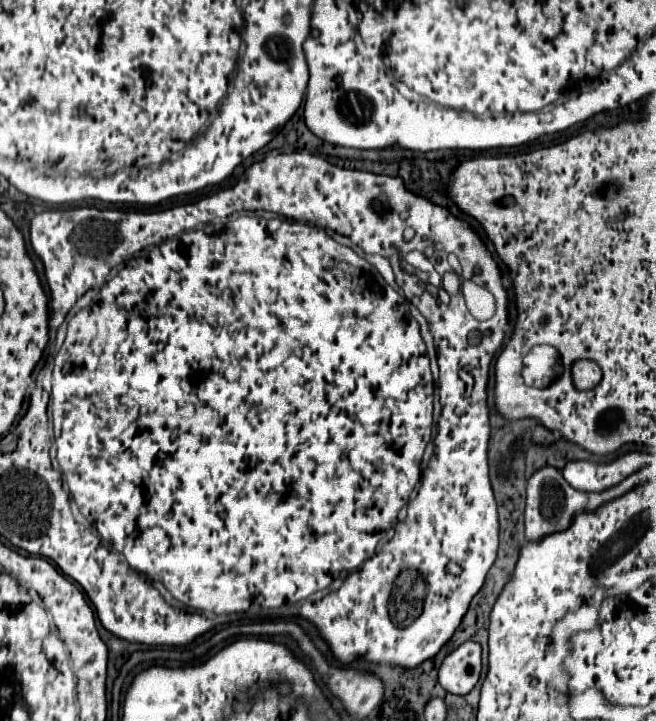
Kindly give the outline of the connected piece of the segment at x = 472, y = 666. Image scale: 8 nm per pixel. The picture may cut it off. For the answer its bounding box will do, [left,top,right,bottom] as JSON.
[439,642,481,696]

